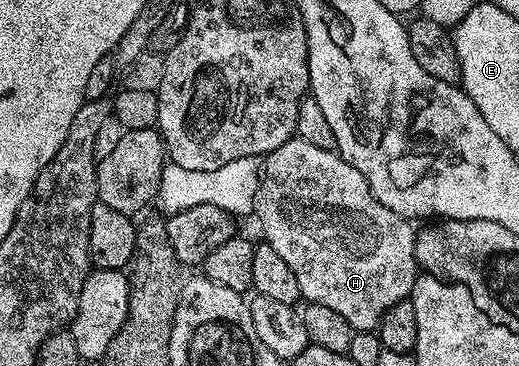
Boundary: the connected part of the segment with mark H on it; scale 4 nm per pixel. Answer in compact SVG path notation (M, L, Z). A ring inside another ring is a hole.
M294 138L283 142L283 146L279 146L279 150L264 157L261 185L257 191L255 205L256 216L258 222L261 223L261 232L265 235L262 236L264 243L269 244L271 250L276 250L285 259L287 266L291 266L296 280L299 281L302 297L310 304L322 304L329 307L330 310L335 310L342 318L347 318L347 322L356 331L374 331L380 324L383 314L387 314L387 310L391 310L391 306L395 306L395 302L403 302L412 297L413 287L419 275L417 255L415 254L417 232L414 225L404 216L395 214L395 210L387 210L387 206L383 206L383 202L379 202L379 198L375 198L375 194L371 194L371 186L367 186L367 178L363 178L363 174L359 174L359 170L355 170L355 166L348 164L336 151L328 152L327 149L320 148L319 145L312 144L309 140Z

